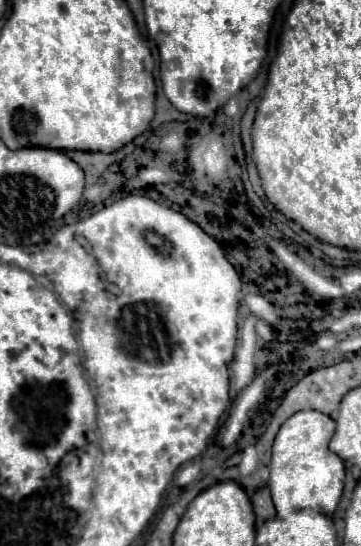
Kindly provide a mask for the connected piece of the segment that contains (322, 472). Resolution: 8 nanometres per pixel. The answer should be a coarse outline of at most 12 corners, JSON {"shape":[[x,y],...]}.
{"shape":[[298,411],[280,427],[268,479],[280,519],[332,515],[345,465],[336,423]]}

